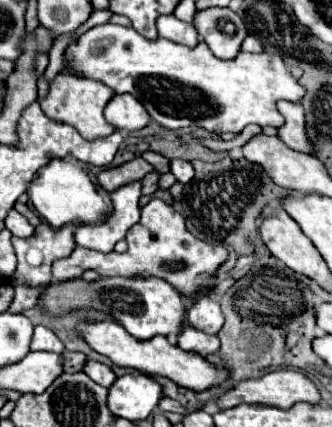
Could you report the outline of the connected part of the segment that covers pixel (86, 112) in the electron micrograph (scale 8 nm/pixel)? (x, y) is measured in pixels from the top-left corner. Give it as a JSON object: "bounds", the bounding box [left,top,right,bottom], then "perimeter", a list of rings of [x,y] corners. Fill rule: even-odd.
{"bounds":[42,74,116,140],"perimeter":[[[60,74],[50,82],[50,90],[48,96],[42,100],[42,110],[48,118],[62,122],[62,124],[70,124],[74,126],[82,138],[86,140],[94,140],[94,138],[102,138],[102,136],[110,136],[116,128],[110,126],[104,120],[104,106],[106,102],[114,96],[114,90],[110,90],[106,84],[92,80],[92,78],[82,78],[82,76],[74,76],[74,74]]]}

